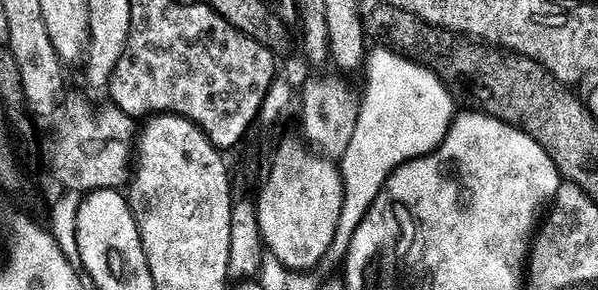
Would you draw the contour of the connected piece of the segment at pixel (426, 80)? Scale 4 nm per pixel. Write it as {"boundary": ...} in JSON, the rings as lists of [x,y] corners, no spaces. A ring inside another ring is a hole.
{"boundary":[[[376,47],[373,51],[368,61],[366,91],[364,89],[357,124],[347,149],[340,157],[339,171],[343,185],[342,209],[332,245],[323,259],[325,266],[341,268],[345,264],[356,229],[363,223],[364,217],[370,211],[376,197],[382,192],[383,185],[390,179],[391,173],[413,159],[429,155],[446,139],[458,111],[447,87],[449,86],[429,67],[408,60],[389,48]]]}

